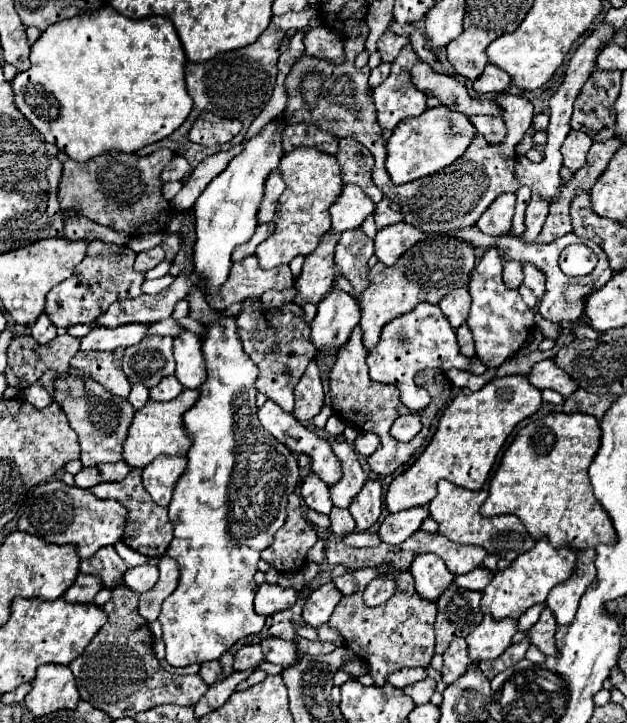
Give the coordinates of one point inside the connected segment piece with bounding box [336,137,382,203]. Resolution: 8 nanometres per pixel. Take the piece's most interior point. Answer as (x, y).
(356, 163)

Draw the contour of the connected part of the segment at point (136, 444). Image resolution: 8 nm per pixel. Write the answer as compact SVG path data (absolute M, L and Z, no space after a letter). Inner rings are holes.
M184 389L172 401L156 403L156 401L150 399L140 411L136 411L134 413L134 421L132 421L132 429L128 429L128 439L124 441L124 461L130 467L144 469L158 455L186 457L186 453L188 453L188 449L190 449L192 443L190 443L184 427L182 427L182 415L196 403L196 399L198 399L198 391Z

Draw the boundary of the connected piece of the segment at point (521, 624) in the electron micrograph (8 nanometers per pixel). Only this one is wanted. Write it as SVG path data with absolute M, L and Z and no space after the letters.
M540 603L540 605L534 605L532 609L528 609L520 619L518 619L518 631L528 631L536 621L538 621L538 617L540 617L540 611L544 609L546 605L544 603Z

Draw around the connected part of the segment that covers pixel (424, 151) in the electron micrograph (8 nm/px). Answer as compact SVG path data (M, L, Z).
M444 105L426 109L418 117L404 119L392 131L392 135L386 143L388 175L394 185L402 185L402 183L432 175L432 173L452 165L456 159L460 159L474 137L476 137L476 129L470 123L470 119L464 117L464 113L456 113Z

